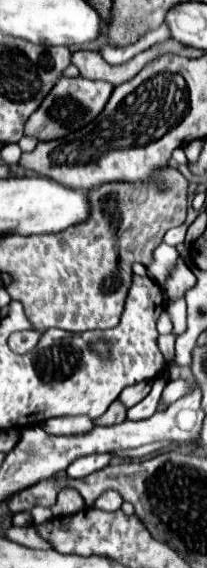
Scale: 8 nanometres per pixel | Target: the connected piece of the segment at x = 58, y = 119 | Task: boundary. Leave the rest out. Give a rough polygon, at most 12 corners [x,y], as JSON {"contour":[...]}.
{"contour":[[61,77],[25,135],[65,137],[101,113],[113,87]]}

